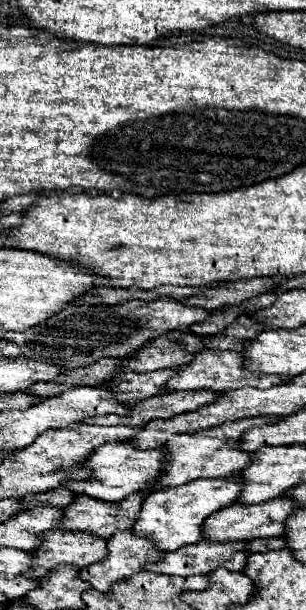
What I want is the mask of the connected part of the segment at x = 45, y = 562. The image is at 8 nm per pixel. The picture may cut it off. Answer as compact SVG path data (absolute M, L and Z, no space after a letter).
M51 530L43 532L41 546L33 550L33 566L23 576L29 576L37 580L39 576L45 576L53 568L61 564L71 564L75 568L85 568L93 562L99 562L105 556L105 544L107 540L91 536L87 532L63 532L63 530Z

